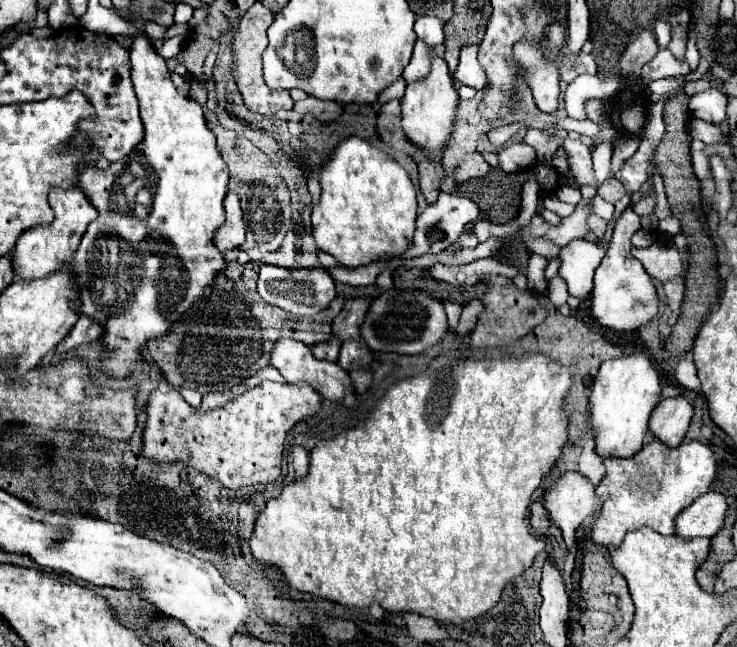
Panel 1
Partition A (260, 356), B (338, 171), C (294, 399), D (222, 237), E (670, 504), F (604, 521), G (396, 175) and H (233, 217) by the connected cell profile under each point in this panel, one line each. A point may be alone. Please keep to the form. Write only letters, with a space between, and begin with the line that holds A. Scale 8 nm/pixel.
A
B G
C
D H
E F

